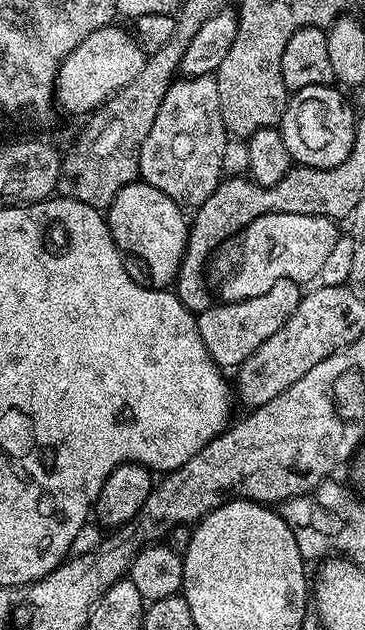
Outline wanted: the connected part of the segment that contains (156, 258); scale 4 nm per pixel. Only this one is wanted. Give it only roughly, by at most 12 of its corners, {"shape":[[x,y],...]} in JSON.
{"shape":[[141,179],[105,210],[123,254],[149,284],[179,280],[188,217]]}

